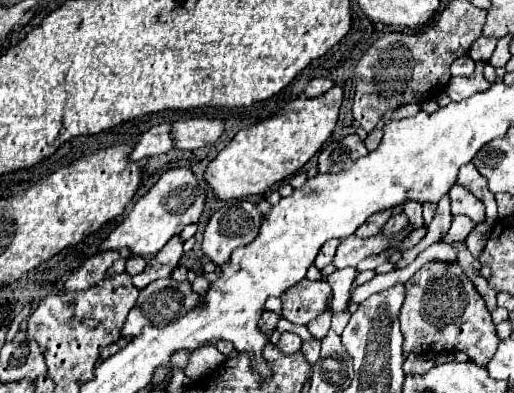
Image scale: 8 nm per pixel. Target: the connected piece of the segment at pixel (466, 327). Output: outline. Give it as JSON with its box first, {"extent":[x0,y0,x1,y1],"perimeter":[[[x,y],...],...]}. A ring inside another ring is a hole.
{"extent":[400,261,498,365],"perimeter":[[[430,261],[418,269],[406,283],[406,299],[400,309],[400,327],[404,335],[404,353],[458,353],[464,351],[476,365],[486,365],[498,347],[496,325],[490,319],[482,295],[464,275],[458,263]]]}

